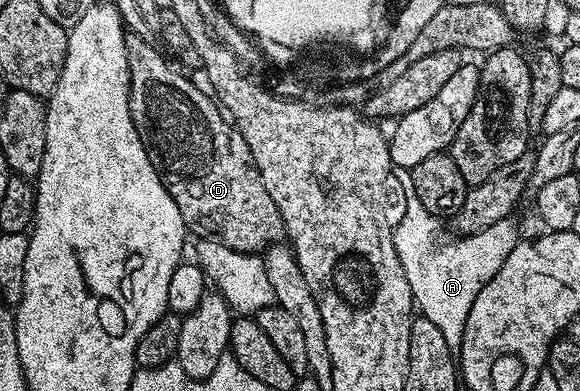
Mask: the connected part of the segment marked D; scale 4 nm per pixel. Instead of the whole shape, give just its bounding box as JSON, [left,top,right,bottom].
[125,33,285,254]

